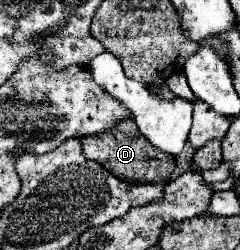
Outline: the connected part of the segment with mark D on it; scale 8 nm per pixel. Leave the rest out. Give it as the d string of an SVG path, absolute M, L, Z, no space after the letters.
M121 120L119 124L111 126L109 130L93 136L83 136L83 154L87 160L95 160L103 164L113 176L119 176L119 180L129 180L129 182L159 182L159 180L169 180L173 170L175 170L175 158L171 154L161 152L155 148L135 126L133 120Z

